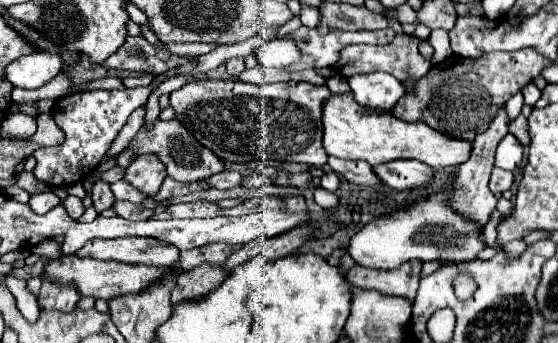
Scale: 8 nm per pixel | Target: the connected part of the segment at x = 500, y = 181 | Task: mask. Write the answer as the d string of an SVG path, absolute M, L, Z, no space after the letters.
M493 168L491 178L489 178L489 188L495 196L501 196L505 190L509 190L513 184L513 174L501 168Z

